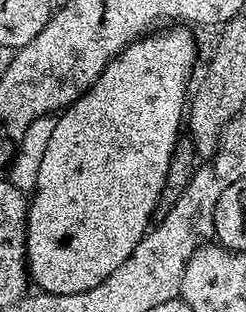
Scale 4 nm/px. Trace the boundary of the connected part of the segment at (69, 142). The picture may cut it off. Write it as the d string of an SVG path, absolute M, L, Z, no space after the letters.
M174 24L169 28L158 28L138 39L130 46L122 49L122 53L117 59L108 63L104 72L91 86L77 98L71 106L66 107L57 115L52 137L48 139L48 149L44 151L44 160L40 163L38 173L38 183L34 185L32 197L28 202L28 213L26 216L26 260L28 263L28 274L39 291L48 294L71 294L72 292L84 292L88 288L96 288L140 244L140 240L146 235L146 231L152 225L155 217L154 209L158 206L158 201L162 198L162 189L166 186L166 177L170 174L170 161L174 158L174 145L178 142L178 129L184 126L184 111L188 106L188 87L191 85L190 73L194 70L194 57L198 54L198 46L194 43L195 31L186 24Z

